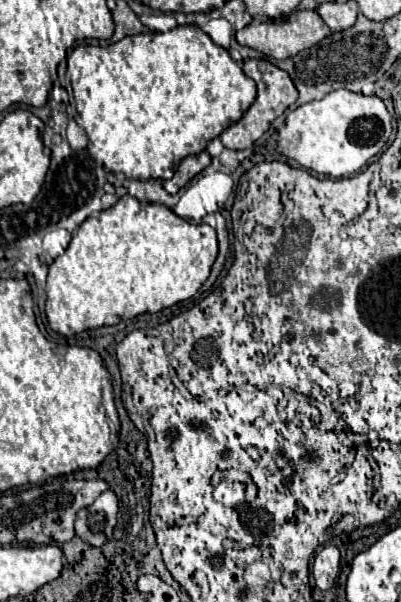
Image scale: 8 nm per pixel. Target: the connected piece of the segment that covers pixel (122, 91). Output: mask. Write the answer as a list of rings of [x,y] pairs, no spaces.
[[[195,24],[177,26],[177,28],[173,28],[173,30],[165,32],[165,34],[147,32],[147,34],[137,34],[137,36],[125,36],[123,40],[119,40],[115,44],[109,44],[109,46],[89,46],[89,44],[83,44],[83,46],[77,46],[69,54],[67,64],[69,64],[67,66],[67,74],[71,78],[71,86],[73,86],[73,94],[75,94],[79,124],[83,126],[83,130],[85,130],[85,134],[89,138],[87,150],[91,152],[93,160],[101,162],[111,172],[121,172],[121,174],[125,174],[127,178],[133,178],[133,180],[151,180],[151,178],[155,178],[155,180],[169,180],[185,156],[195,156],[195,154],[203,152],[205,146],[213,138],[217,138],[225,128],[235,124],[245,114],[245,110],[253,104],[253,100],[255,100],[255,82],[243,74],[243,70],[231,60],[231,56],[229,56],[229,52],[225,48],[217,46]]]

